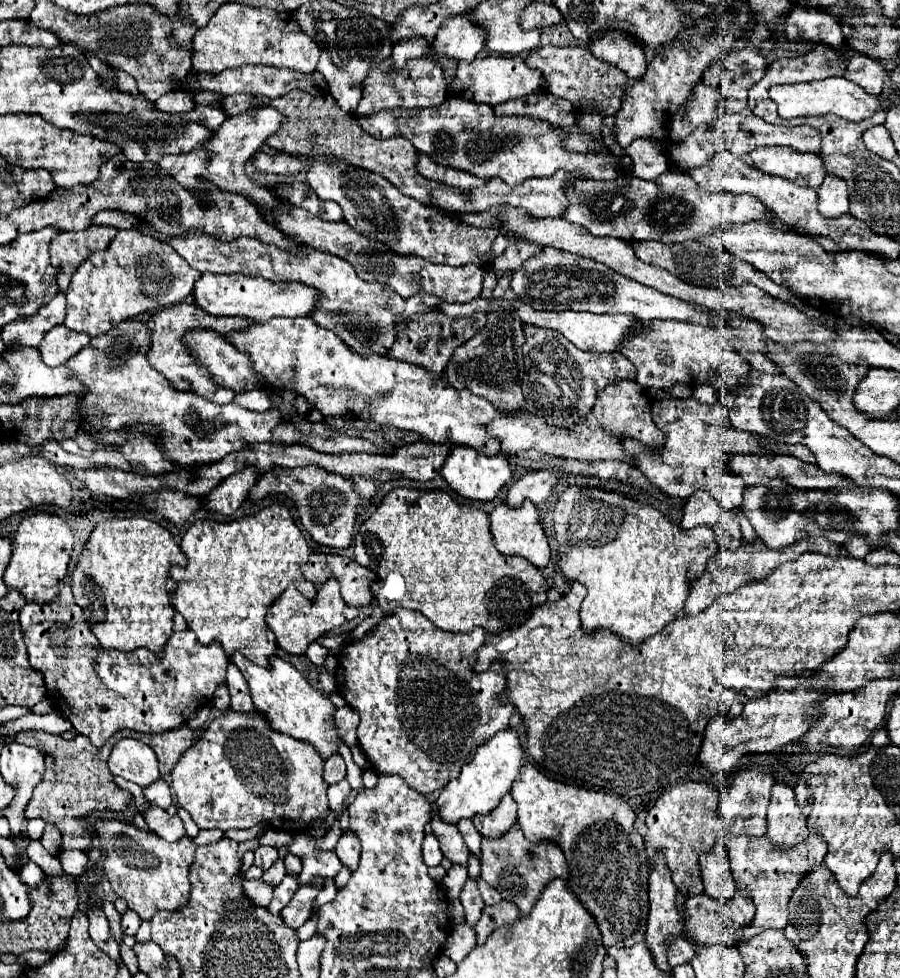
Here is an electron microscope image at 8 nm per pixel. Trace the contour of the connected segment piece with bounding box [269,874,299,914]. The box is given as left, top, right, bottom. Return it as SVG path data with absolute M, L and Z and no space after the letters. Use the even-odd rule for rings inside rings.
M287 874L287 876L283 878L283 882L275 888L275 892L273 892L273 902L269 904L269 910L271 910L273 914L279 914L279 912L289 904L289 900L291 900L293 894L297 892L297 888L299 888L299 874Z

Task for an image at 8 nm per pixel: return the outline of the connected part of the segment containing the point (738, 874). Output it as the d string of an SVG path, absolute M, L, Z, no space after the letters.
M813 830L813 834L809 834L805 838L805 842L795 844L785 850L781 846L775 846L767 838L767 834L749 836L745 832L739 832L739 834L727 832L725 840L727 840L731 872L737 882L737 888L745 890L753 898L753 904L757 908L755 918L751 920L749 926L745 926L745 932L739 936L739 940L749 940L767 928L785 928L787 926L787 902L789 902L797 882L807 872L811 872L813 866L823 862L825 848L827 848L825 838L817 830Z

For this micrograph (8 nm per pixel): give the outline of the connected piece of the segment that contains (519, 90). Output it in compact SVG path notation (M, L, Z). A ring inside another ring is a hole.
M487 56L473 62L459 62L449 96L495 106L513 98L523 98L525 94L531 92L539 92L541 84L543 84L541 70L527 68L519 56Z

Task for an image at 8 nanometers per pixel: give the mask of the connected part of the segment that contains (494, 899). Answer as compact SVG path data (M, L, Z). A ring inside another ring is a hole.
M479 878L479 890L481 890L481 896L483 896L485 904L493 906L493 904L501 902L501 894L493 886L489 886L485 880L481 880L481 878Z

